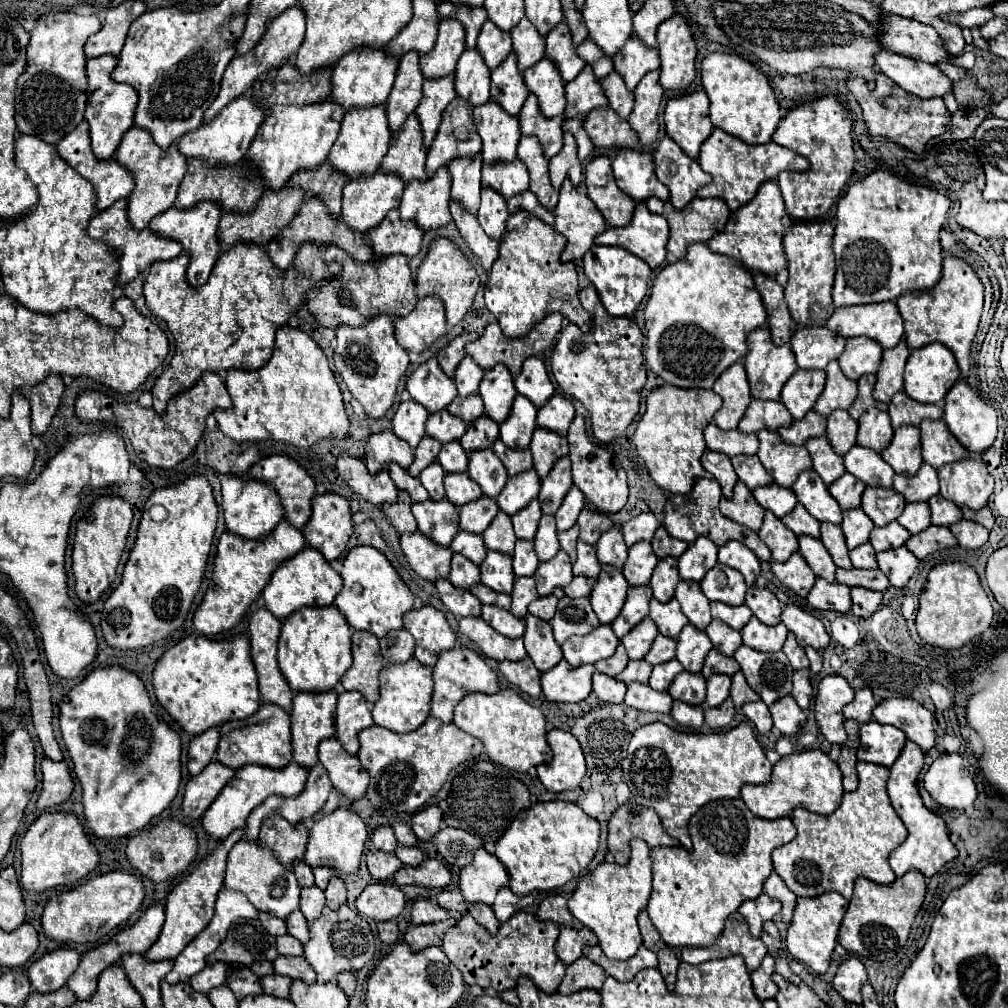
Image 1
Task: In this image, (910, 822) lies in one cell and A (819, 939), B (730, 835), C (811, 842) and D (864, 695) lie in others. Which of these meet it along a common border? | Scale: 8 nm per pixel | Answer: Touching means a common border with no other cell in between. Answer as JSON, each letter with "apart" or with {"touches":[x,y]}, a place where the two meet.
{"A":"apart","B":"apart","C":{"touches":[900,819]},"D":"apart"}

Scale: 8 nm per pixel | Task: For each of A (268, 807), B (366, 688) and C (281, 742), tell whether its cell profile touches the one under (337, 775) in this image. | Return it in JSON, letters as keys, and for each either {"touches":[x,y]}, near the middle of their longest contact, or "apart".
{"A":{"touches":[327,772]},"B":"apart","C":"apart"}

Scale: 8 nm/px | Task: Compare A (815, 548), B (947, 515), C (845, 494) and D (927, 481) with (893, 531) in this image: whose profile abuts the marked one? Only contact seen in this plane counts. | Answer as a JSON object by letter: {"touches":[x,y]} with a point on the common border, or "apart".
{"A":"apart","B":"apart","C":"apart","D":"apart"}

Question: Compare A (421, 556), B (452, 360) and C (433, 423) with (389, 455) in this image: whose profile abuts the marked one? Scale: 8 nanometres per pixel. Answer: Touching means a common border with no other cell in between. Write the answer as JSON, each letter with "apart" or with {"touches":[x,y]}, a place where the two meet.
{"A":"apart","B":"apart","C":"apart"}

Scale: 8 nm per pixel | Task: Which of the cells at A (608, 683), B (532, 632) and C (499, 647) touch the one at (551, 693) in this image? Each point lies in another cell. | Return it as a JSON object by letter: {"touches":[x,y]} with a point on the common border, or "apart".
{"A":{"touches":[591,680]},"B":{"touches":[552,667]},"C":"apart"}

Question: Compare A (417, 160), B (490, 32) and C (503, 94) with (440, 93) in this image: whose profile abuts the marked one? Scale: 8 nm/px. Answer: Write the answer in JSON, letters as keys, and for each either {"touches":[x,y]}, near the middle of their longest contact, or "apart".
{"A":{"touches":[421,129]},"B":"apart","C":"apart"}

